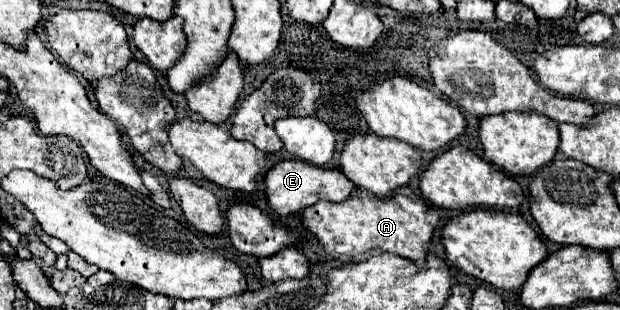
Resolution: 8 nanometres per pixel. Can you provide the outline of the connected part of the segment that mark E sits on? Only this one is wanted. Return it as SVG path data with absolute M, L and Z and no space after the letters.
M280 161L276 163L266 175L264 175L264 187L266 187L266 201L270 203L274 217L288 217L292 213L298 213L306 209L308 205L314 205L318 201L342 201L346 199L356 185L346 179L340 169L322 169L314 167L306 161Z

